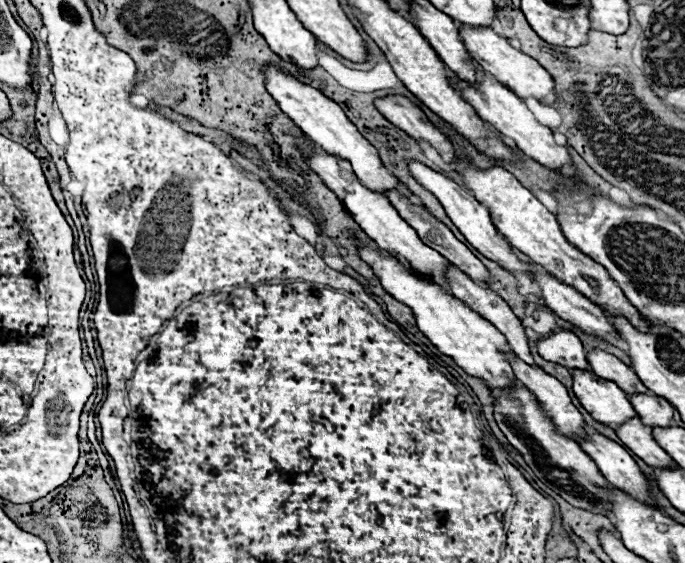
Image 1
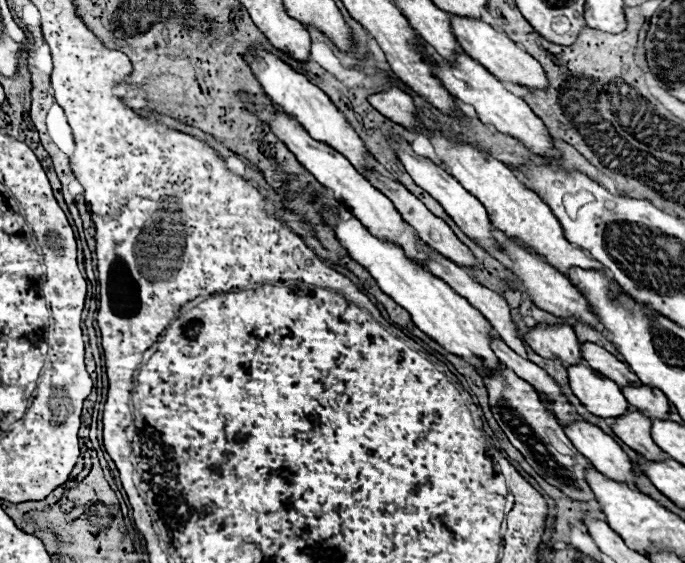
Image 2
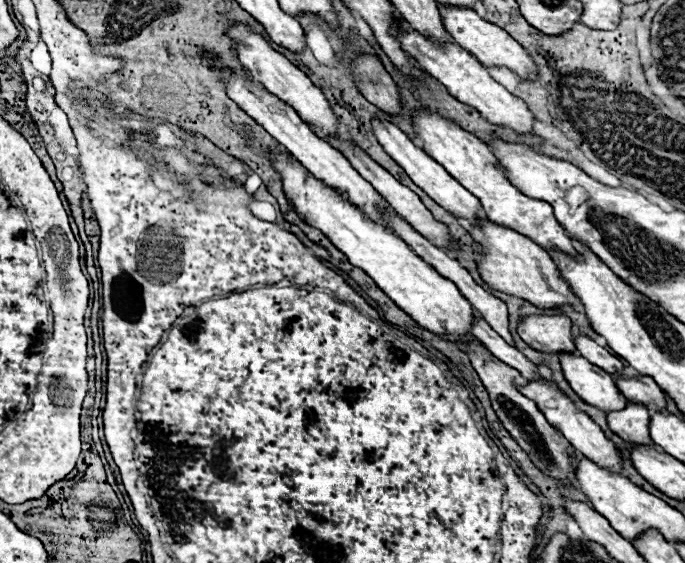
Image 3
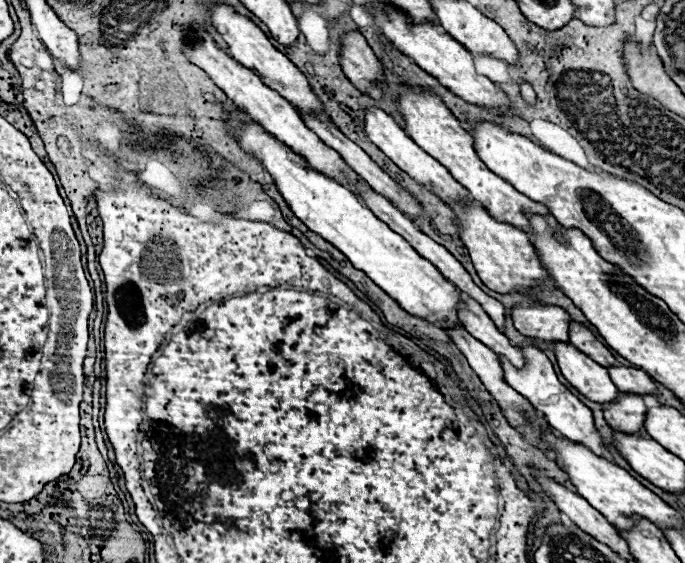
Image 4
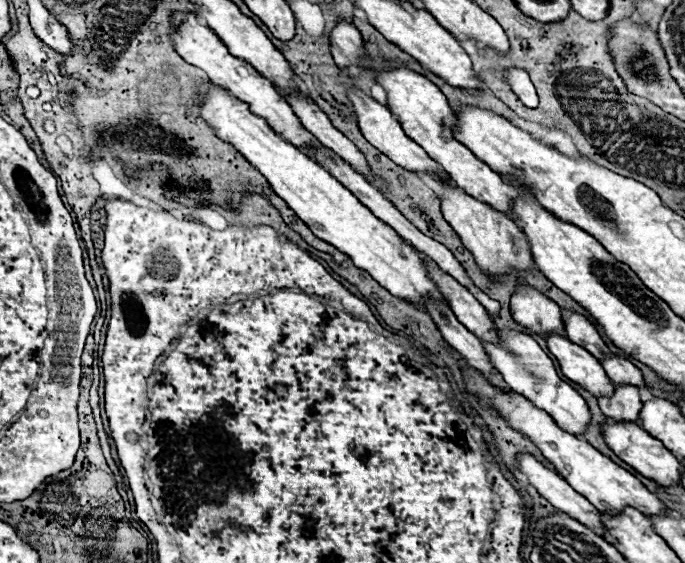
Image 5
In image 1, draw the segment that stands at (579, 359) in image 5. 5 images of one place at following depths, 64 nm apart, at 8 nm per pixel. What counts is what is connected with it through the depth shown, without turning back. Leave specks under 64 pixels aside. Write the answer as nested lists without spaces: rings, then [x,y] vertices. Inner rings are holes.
[[[572,370],[572,380],[576,398],[594,420],[608,426],[620,426],[620,422],[636,416],[626,394],[610,380],[600,380],[588,370]]]

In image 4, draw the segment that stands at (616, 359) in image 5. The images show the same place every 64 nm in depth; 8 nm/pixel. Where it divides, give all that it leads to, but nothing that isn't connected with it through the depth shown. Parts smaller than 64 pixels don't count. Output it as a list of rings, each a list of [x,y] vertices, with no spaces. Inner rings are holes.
[[[610,366],[608,374],[612,376],[612,382],[620,392],[634,392],[634,394],[652,394],[656,390],[654,382],[644,370],[638,370],[634,366]]]

